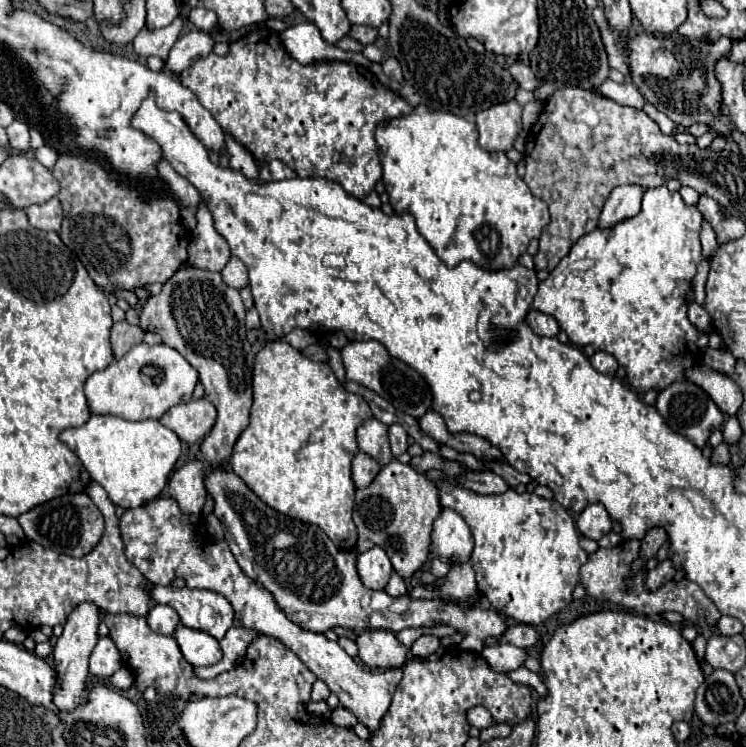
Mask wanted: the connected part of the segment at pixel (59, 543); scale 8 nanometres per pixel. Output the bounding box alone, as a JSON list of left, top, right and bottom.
[17,492,105,558]

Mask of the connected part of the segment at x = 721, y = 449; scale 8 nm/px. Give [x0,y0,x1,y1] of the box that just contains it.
[709,444,729,466]

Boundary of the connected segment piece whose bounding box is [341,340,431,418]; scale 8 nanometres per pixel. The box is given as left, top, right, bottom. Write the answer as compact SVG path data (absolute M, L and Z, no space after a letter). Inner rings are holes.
M377 340L349 342L345 348L341 348L341 358L345 364L347 380L361 384L373 390L375 394L381 394L381 398L393 402L393 406L397 406L397 410L401 410L403 414L421 418L431 408L431 392L421 374L411 366L407 366L405 362L389 356L389 352L381 342Z

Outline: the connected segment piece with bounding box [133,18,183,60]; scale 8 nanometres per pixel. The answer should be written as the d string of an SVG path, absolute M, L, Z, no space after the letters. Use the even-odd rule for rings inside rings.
M177 18L169 28L161 28L161 30L141 30L139 36L133 42L133 48L139 56L159 56L159 58L167 58L171 46L175 44L179 30L183 26L183 20Z

